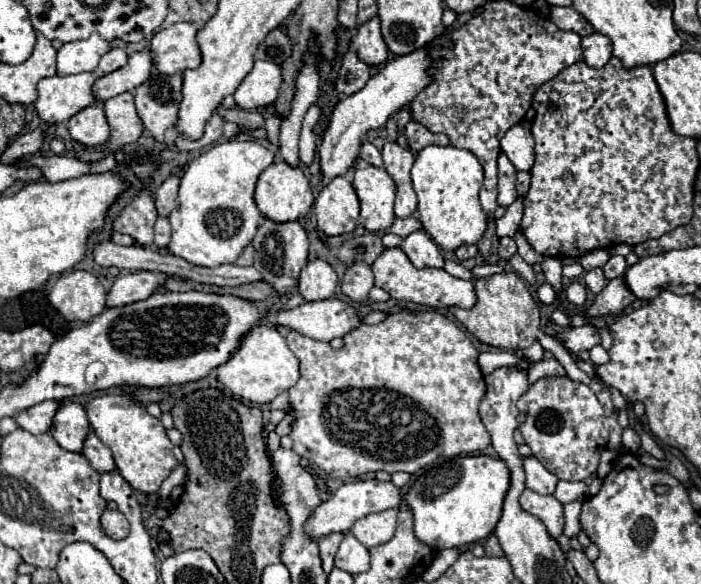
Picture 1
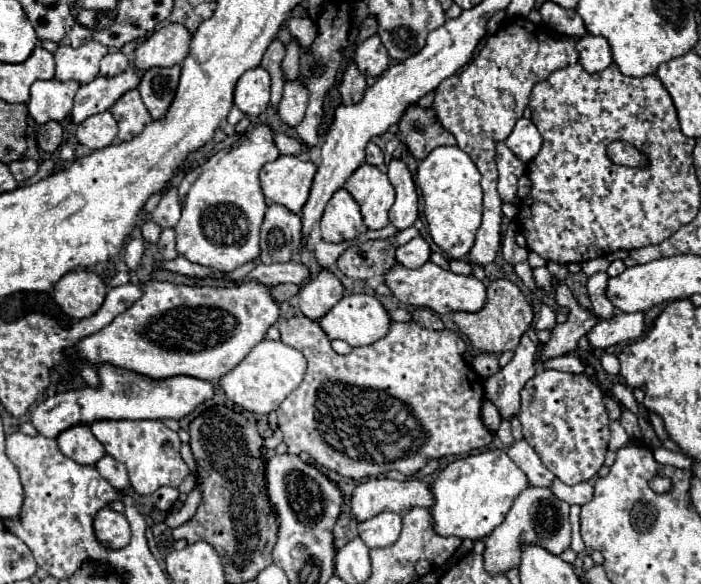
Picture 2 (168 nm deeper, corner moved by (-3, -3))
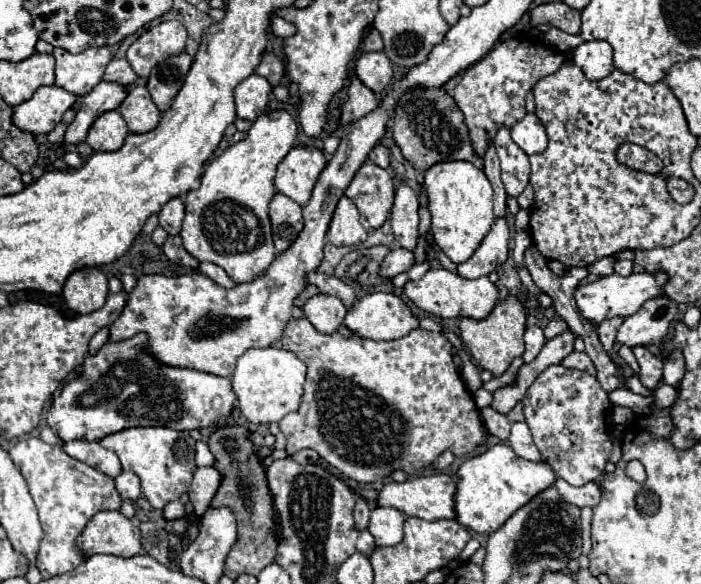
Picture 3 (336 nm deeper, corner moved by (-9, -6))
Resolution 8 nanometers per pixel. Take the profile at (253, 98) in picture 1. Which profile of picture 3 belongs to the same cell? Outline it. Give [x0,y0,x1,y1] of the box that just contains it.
[235,75,271,121]

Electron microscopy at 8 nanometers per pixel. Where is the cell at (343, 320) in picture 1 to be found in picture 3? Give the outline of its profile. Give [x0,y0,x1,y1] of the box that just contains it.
[343,293,419,341]

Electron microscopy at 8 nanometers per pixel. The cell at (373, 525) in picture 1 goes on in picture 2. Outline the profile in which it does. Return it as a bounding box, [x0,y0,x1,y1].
[357,512,401,548]

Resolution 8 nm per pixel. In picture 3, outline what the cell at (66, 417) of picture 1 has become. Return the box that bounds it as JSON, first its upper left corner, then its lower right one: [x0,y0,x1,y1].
[63,439,121,477]

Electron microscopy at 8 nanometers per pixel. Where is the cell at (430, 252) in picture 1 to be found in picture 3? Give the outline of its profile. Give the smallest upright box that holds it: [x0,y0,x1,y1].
[379,249,413,279]

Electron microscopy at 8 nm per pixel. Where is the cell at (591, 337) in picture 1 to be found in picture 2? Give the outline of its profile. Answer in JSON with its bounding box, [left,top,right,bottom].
[585,312,643,350]

